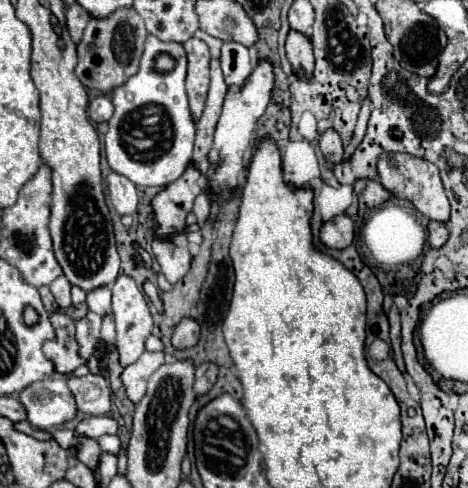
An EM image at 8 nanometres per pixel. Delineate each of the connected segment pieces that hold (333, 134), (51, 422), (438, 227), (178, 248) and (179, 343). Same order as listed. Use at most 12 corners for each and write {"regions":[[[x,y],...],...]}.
{"regions":[[[328,128],[320,136],[320,150],[326,160],[340,162],[344,146],[340,134]],[[56,378],[30,384],[18,398],[40,430],[68,424],[74,394]],[[438,220],[428,222],[428,240],[440,248],[448,240],[448,228]],[[184,234],[154,236],[162,274],[176,284],[190,270]],[[184,318],[172,334],[176,348],[190,348],[200,338],[194,318]]]}

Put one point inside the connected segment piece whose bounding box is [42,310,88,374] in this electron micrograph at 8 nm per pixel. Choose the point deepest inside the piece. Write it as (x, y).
(64, 352)

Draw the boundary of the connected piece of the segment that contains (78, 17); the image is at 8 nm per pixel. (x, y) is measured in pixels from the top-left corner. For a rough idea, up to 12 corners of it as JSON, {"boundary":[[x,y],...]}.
{"boundary":[[74,2],[66,10],[68,32],[78,44],[90,20]]}

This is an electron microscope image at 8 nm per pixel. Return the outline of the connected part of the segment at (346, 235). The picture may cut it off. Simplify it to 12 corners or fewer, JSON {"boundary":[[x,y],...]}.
{"boundary":[[340,214],[324,222],[320,240],[346,248],[354,240],[354,222]]}

